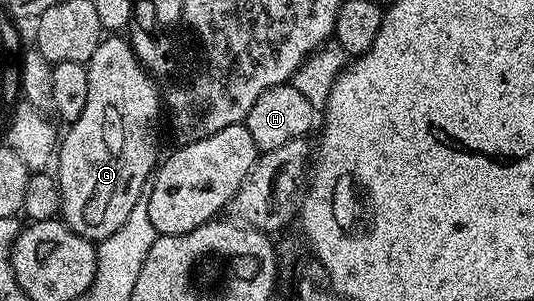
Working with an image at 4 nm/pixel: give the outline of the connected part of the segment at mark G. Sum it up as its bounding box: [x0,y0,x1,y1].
[57,37,161,244]

